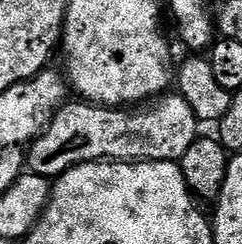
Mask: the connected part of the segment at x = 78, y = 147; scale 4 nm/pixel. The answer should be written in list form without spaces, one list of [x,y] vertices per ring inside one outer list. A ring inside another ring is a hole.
[[[163,93],[156,101],[147,102],[137,109],[121,107],[100,107],[85,101],[67,102],[54,112],[49,123],[42,128],[37,139],[30,144],[28,167],[35,175],[42,175],[51,181],[81,163],[100,163],[103,161],[129,161],[131,163],[155,163],[180,161],[188,149],[200,138],[200,124],[192,113],[192,107],[184,97],[177,93]]]

